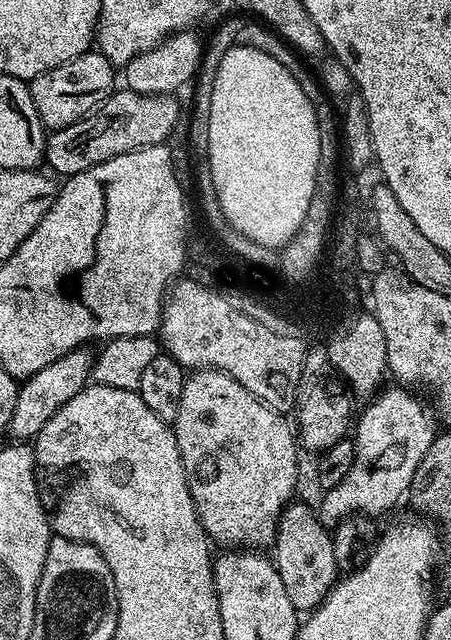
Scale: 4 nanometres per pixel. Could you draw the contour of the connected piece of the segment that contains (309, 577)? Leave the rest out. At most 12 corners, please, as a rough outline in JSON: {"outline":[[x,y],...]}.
{"outline":[[314,506],[281,512],[271,560],[298,614],[339,580]]}

